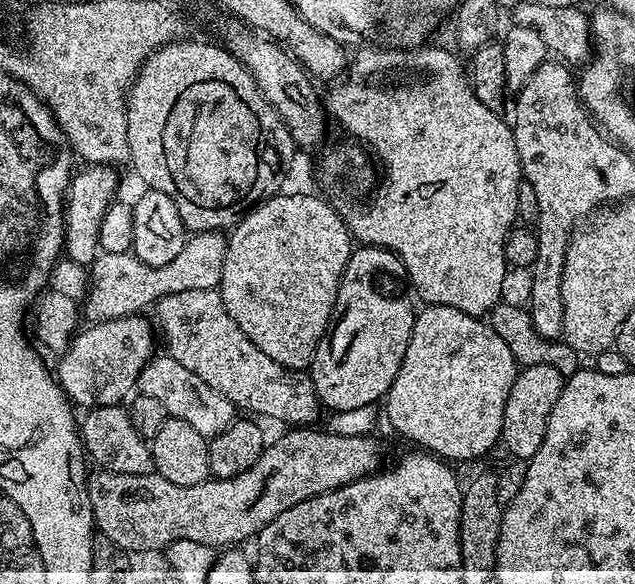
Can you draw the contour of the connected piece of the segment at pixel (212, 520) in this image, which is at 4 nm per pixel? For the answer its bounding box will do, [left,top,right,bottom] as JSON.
[88,428,383,552]

